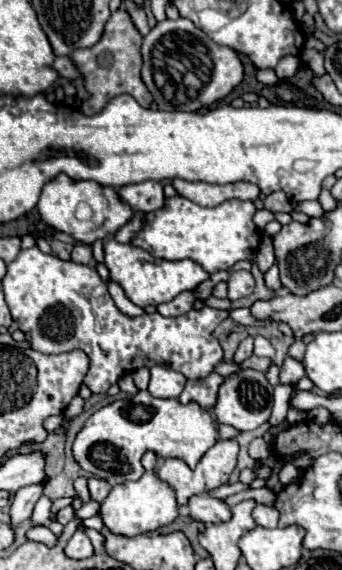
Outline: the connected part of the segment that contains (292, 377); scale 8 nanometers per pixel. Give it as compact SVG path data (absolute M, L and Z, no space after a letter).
M287 356L287 358L285 358L285 362L283 362L283 366L281 366L279 384L291 384L291 386L295 386L303 376L305 376L303 364Z

